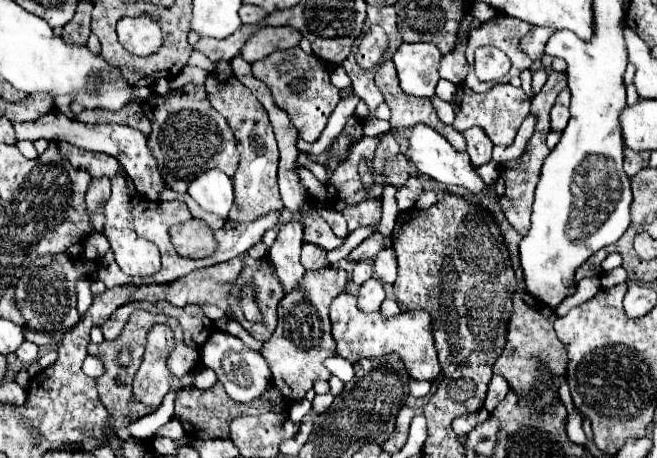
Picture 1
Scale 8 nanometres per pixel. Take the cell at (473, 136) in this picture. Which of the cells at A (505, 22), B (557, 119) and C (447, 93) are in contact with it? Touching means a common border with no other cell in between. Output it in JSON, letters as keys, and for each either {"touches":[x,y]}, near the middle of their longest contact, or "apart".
{"A":"apart","B":"apart","C":"apart"}

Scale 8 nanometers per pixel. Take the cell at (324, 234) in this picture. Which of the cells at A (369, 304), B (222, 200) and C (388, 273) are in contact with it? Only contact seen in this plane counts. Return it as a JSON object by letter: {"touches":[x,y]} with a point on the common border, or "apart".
{"A":"apart","B":"apart","C":"apart"}

